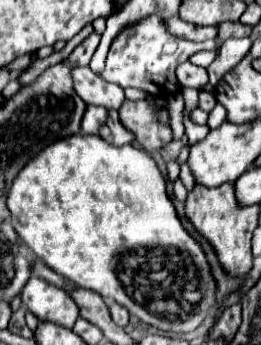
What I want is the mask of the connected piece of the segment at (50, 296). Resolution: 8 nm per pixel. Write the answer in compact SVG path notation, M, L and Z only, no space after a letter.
M31 275L27 285L23 287L21 297L23 297L25 307L39 321L57 323L61 327L71 329L79 317L79 307L71 301L71 297L63 289L47 283L41 277Z

